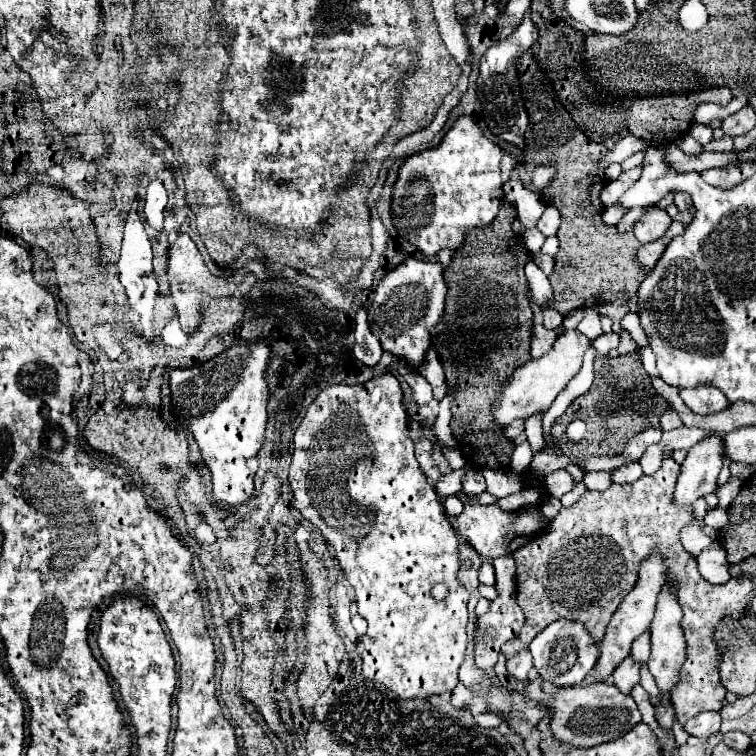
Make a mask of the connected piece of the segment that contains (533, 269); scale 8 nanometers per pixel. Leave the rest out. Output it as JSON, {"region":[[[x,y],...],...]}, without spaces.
{"region":[[[529,260],[529,264],[525,264],[525,274],[527,274],[527,280],[531,284],[537,304],[543,308],[543,304],[551,298],[551,286],[549,286],[547,276],[537,268],[537,264],[533,260]]]}

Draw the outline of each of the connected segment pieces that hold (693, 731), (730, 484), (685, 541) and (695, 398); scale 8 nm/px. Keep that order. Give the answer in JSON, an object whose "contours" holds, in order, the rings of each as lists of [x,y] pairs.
{"contours":[[[[705,711],[688,720],[683,727],[690,736],[709,738],[719,731],[720,725],[719,712]]],[[[731,476],[725,484],[721,484],[717,488],[719,506],[727,506],[737,496],[737,492],[741,492],[741,484],[743,484],[743,480],[741,478],[735,478],[735,476]]],[[[699,498],[695,504],[693,504],[693,516],[695,516],[694,522],[683,528],[680,533],[681,544],[683,548],[689,552],[689,554],[701,554],[701,550],[709,548],[711,544],[717,542],[703,533],[704,516],[707,514],[707,504],[703,498]]],[[[695,386],[695,388],[685,388],[681,390],[681,399],[689,410],[695,414],[713,414],[729,408],[729,400],[725,394],[721,394],[713,386]]]]}

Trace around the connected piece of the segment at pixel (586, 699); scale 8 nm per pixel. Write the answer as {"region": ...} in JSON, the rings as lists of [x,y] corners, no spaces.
{"region":[[[541,678],[529,680],[525,696],[533,698],[535,702],[545,702],[547,710],[553,712],[551,730],[555,734],[555,740],[559,744],[567,746],[579,746],[579,748],[591,748],[615,738],[621,738],[627,734],[633,726],[641,722],[641,712],[635,704],[635,700],[623,692],[617,690],[613,684],[587,684],[587,686],[573,686],[563,688],[557,694],[543,694],[541,690]]]}

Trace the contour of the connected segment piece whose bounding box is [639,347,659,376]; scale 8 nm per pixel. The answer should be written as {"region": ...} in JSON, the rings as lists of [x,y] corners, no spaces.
{"region":[[[640,347],[640,354],[643,354],[643,366],[645,366],[645,370],[651,374],[651,376],[659,376],[659,372],[657,372],[657,364],[655,364],[655,356],[653,356],[653,352],[649,347]]]}

